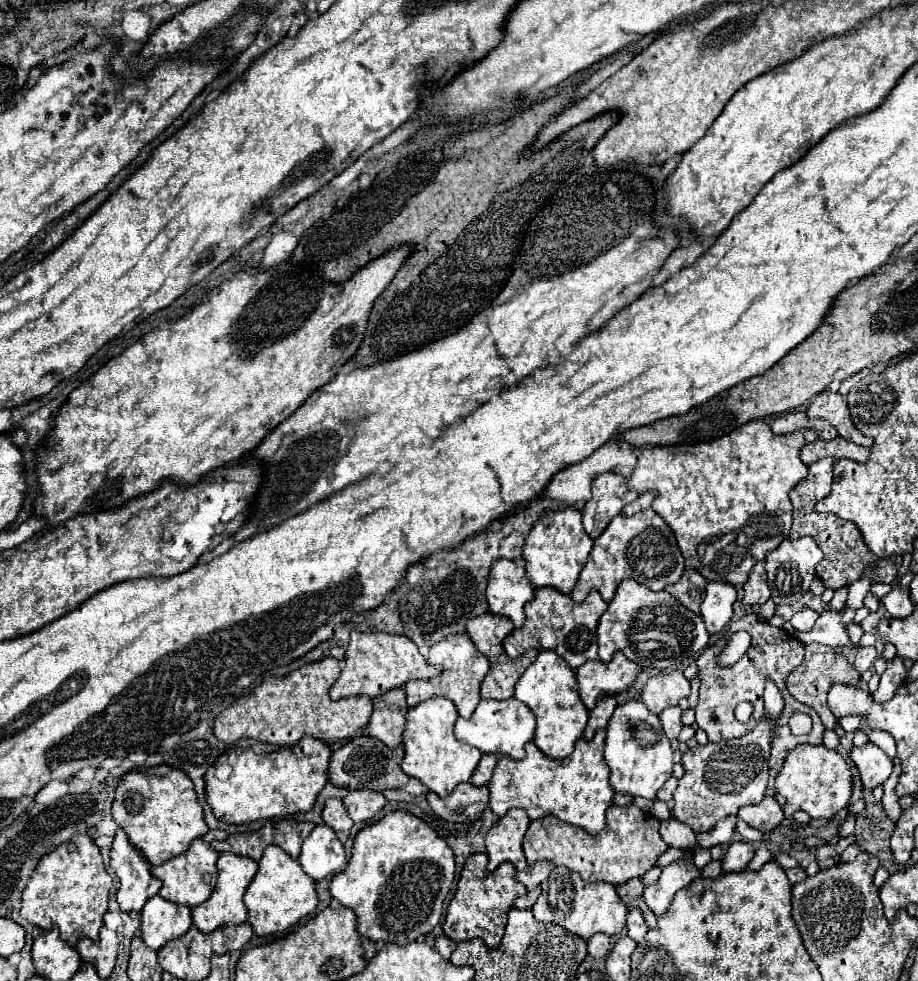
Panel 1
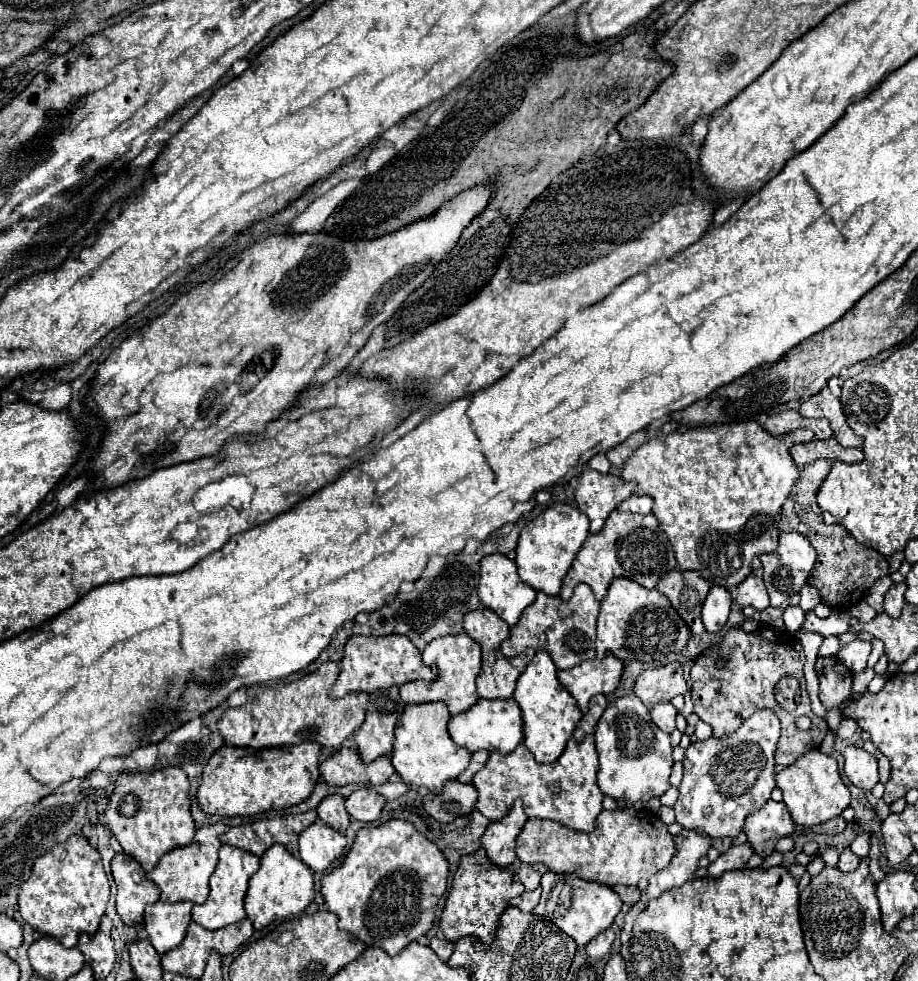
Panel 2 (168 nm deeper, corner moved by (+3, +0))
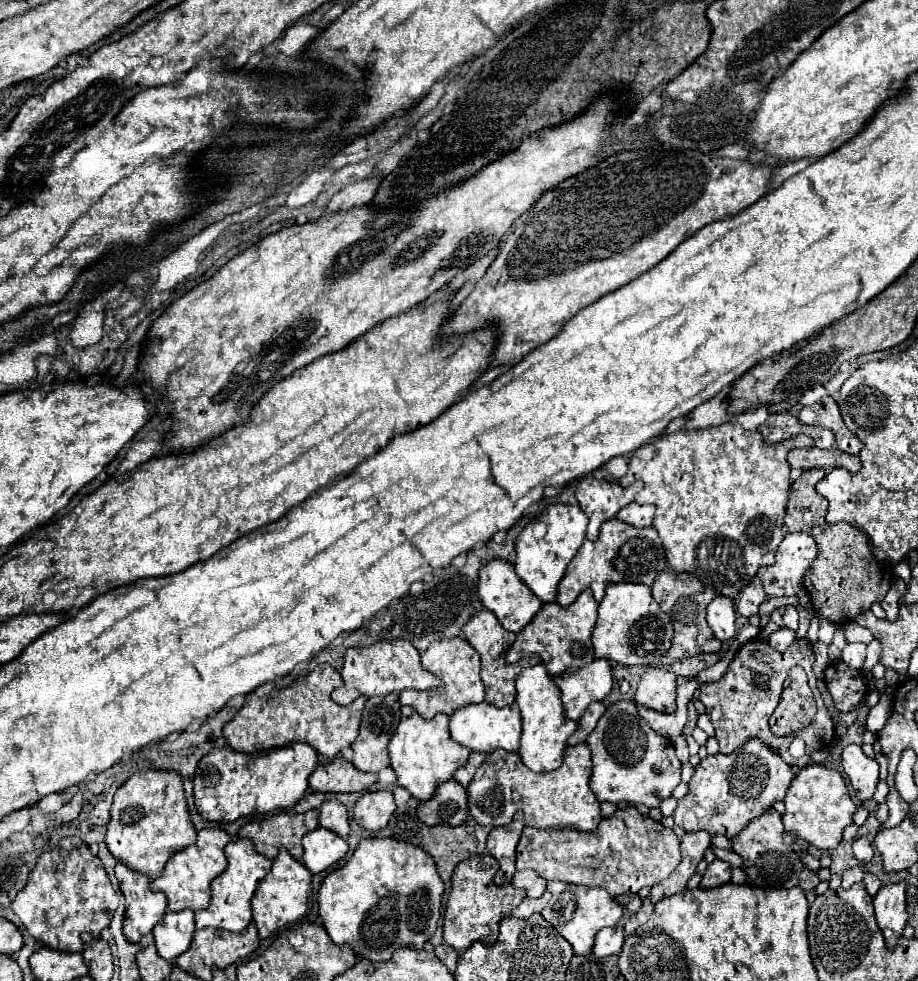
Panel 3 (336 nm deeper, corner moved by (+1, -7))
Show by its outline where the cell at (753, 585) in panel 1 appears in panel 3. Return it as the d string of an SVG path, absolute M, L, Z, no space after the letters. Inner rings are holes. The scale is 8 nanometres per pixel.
M755 576L743 590L741 594L737 596L737 612L745 618L753 616L753 614L759 614L759 606L765 602L765 592L763 592L763 586L761 586L761 580Z

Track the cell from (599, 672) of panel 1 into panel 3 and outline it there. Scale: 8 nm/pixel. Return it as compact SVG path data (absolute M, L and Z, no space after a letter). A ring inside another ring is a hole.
M603 658L585 668L567 670L563 676L555 678L555 684L561 690L565 716L577 720L591 702L601 702L609 696L613 688L613 672Z

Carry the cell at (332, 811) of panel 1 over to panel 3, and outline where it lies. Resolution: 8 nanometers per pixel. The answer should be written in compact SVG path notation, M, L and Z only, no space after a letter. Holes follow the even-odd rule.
M327 800L321 806L321 816L319 816L319 826L327 828L335 834L339 834L341 838L347 838L349 834L349 816L347 816L347 808L339 802L339 800Z

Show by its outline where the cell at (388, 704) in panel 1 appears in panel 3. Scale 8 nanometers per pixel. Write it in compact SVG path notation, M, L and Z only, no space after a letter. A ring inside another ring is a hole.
M389 694L389 696L375 696L365 702L363 710L363 720L359 728L357 740L351 744L353 748L353 766L361 772L379 772L383 768L389 768L389 754L387 754L387 744L391 736L397 730L397 722L401 720L401 704L399 704L399 694Z

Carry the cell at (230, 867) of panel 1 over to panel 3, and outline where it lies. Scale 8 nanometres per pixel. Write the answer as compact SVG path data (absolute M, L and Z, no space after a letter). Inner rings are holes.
M249 840L229 842L225 846L225 856L227 856L227 870L211 882L211 904L209 904L209 908L195 912L195 926L197 928L211 926L211 928L229 930L229 932L241 932L251 922L249 900L251 900L259 880L263 880L267 876L267 872L271 870L271 860L257 854Z

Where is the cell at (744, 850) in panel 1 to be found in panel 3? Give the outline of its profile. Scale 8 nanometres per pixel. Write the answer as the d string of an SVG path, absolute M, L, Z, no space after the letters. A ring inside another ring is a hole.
M715 860L709 864L709 868L703 874L701 888L715 888L731 882L731 864L723 860Z

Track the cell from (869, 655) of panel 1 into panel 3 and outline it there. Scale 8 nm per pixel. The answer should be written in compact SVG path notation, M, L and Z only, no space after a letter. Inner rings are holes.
M847 644L845 650L843 650L841 660L847 666L853 666L855 670L861 670L863 662L865 662L865 648L867 648L865 644Z

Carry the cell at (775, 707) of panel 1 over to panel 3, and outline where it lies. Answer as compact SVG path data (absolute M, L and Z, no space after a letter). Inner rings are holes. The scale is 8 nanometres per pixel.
M749 738L749 742L733 754L709 754L697 764L695 774L689 780L689 794L679 800L677 810L673 812L675 824L685 832L705 830L711 836L723 834L733 838L749 824L749 820L763 814L773 802L783 800L791 780L791 766L785 764L765 742Z

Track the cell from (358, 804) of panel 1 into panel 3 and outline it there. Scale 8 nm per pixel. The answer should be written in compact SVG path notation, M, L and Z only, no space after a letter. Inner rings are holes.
M367 792L353 808L353 820L367 830L381 830L387 826L395 812L395 800L391 792Z

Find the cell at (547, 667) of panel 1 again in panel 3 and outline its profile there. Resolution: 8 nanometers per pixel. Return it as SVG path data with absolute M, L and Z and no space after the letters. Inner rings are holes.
M543 662L525 668L517 676L517 706L521 710L521 722L523 722L519 754L525 766L531 768L533 772L549 772L559 768L567 748L567 738L577 728L577 722L565 718L561 692L555 686L553 678L547 674Z

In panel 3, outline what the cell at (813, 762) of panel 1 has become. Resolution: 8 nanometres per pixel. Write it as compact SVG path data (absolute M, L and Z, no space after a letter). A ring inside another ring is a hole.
M809 764L801 768L799 774L793 778L783 802L787 808L783 814L785 830L795 832L799 838L821 850L835 848L841 842L841 832L845 826L851 824L851 818L857 810L841 774L821 764Z

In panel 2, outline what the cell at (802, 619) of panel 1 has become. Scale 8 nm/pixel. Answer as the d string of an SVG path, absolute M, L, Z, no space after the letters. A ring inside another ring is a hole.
M799 605L787 607L785 613L783 613L783 621L785 621L785 629L787 629L789 633L795 633L795 631L799 631L799 627L801 627L803 621L805 621L805 611L803 611Z

